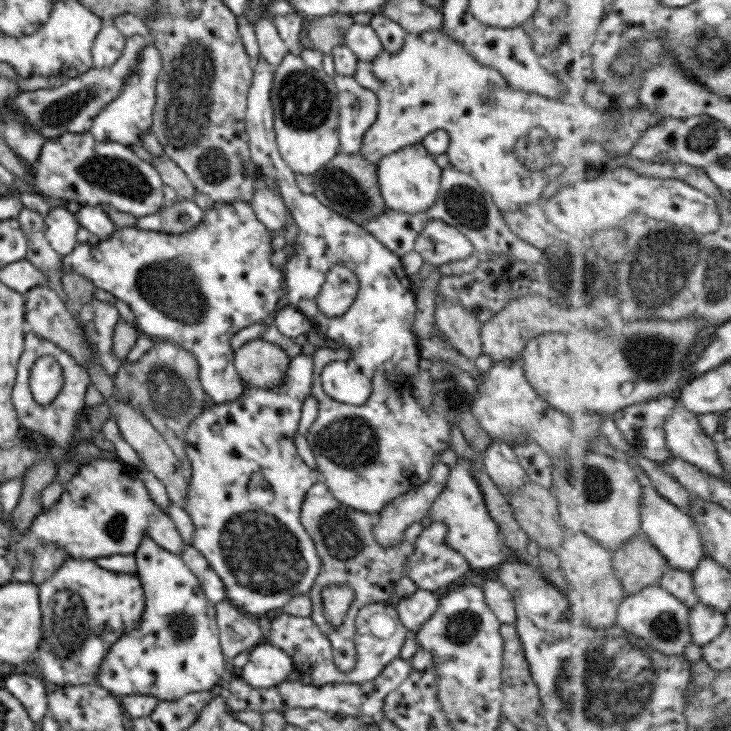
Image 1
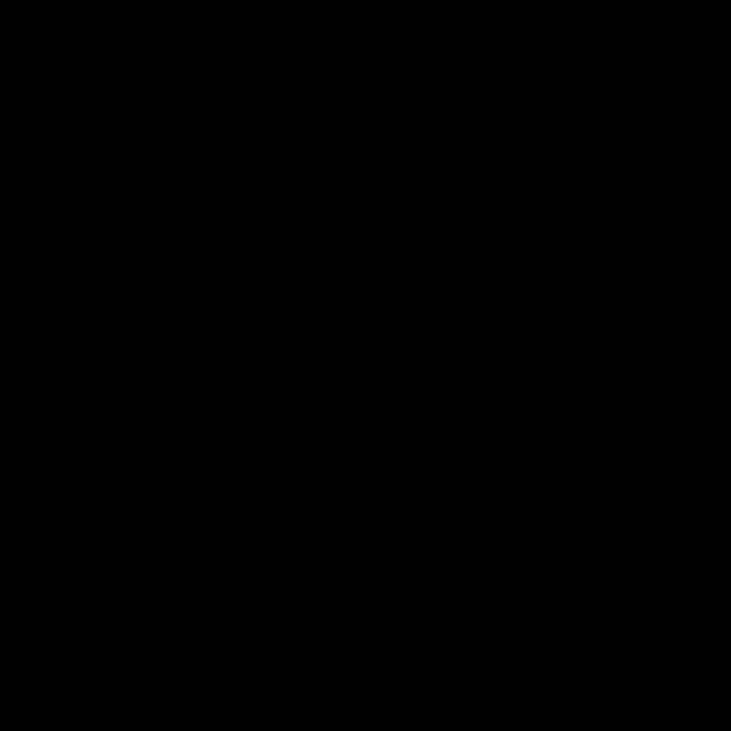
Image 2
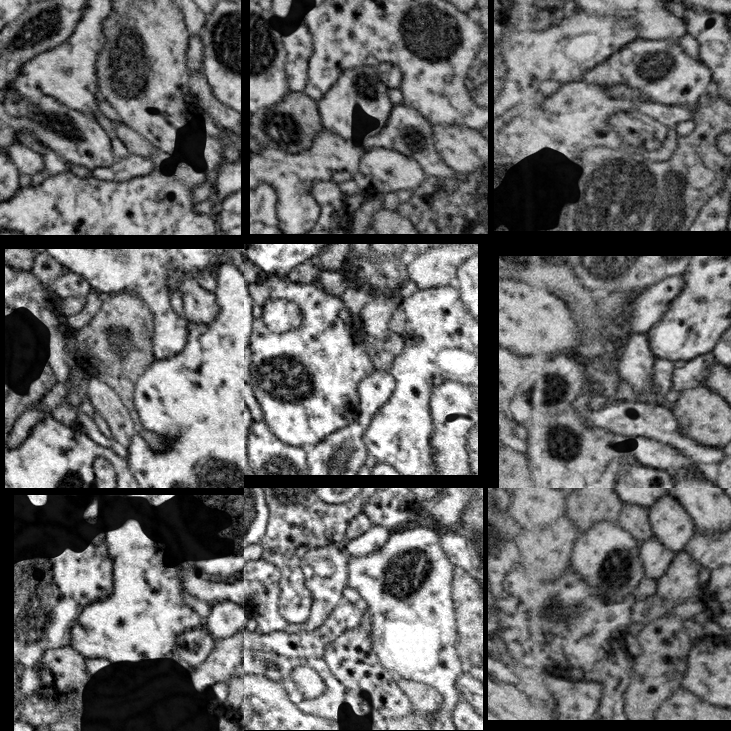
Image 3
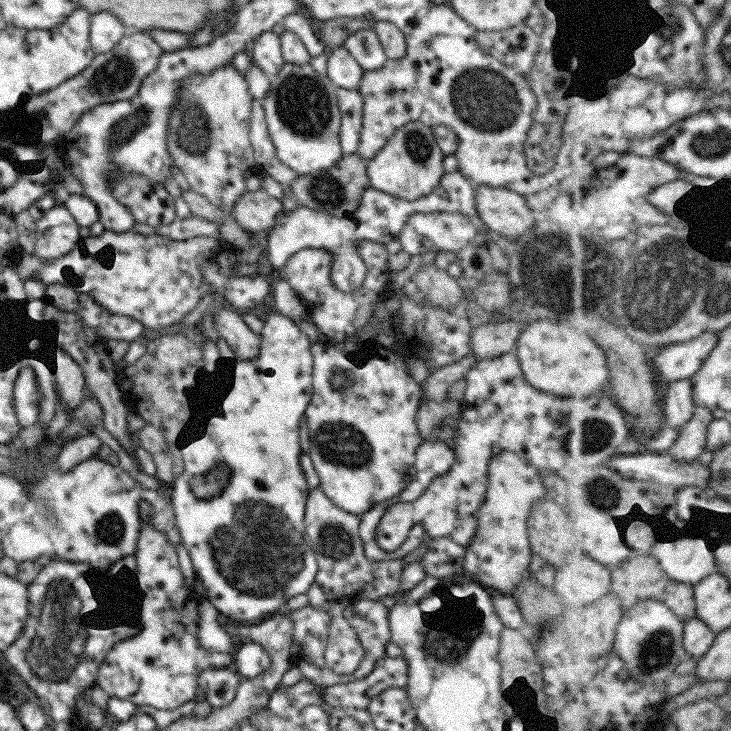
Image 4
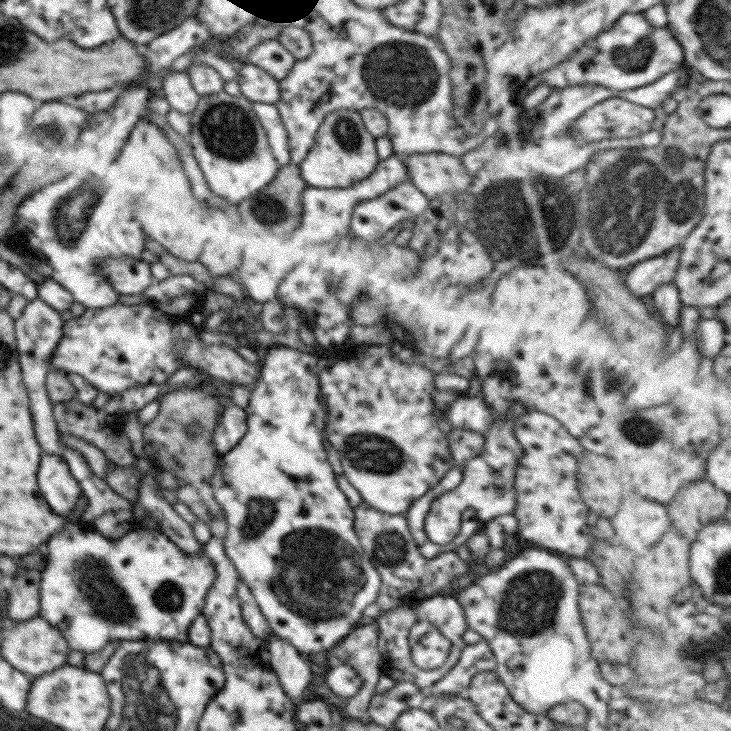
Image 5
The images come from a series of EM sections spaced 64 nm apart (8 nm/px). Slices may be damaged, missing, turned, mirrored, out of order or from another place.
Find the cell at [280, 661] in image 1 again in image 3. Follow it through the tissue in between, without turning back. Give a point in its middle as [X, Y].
[225, 620]

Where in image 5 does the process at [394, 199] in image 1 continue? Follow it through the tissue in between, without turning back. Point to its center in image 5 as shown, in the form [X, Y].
[343, 154]

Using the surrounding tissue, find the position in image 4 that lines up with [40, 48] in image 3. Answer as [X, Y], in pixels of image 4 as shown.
[103, 102]

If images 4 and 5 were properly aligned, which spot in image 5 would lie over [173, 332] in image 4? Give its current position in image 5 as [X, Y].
[179, 389]

